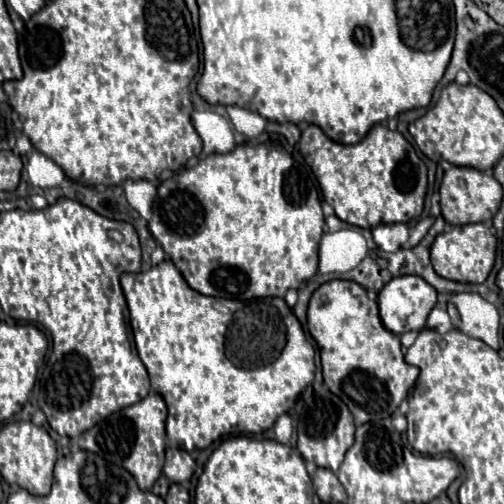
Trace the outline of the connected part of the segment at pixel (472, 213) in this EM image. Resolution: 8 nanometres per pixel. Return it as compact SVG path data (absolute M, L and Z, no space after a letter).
M452 167L444 173L440 183L440 207L442 217L450 225L468 225L490 221L502 201L502 185L488 173L472 167Z

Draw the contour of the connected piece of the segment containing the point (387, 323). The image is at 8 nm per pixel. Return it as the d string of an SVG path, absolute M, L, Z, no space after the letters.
M404 275L394 277L390 283L384 285L384 289L378 293L378 307L380 307L380 319L386 329L390 329L396 335L402 335L406 331L420 331L426 325L426 317L436 305L436 289L428 285L418 275Z

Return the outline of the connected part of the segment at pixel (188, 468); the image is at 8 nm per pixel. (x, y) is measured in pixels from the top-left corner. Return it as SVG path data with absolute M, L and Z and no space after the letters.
M166 449L166 461L164 461L162 473L174 481L184 483L192 477L196 462L189 452L184 449Z

